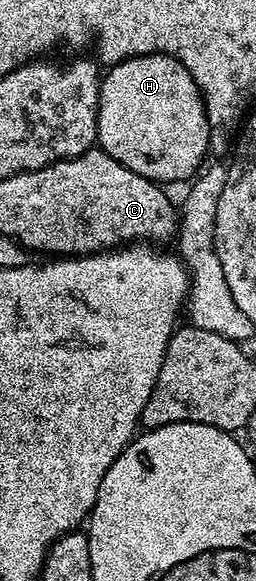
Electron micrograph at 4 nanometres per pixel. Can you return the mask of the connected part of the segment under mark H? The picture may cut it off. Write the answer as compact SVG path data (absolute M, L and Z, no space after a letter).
M156 52L150 56L133 56L121 64L112 65L106 72L109 73L104 73L97 105L97 144L101 151L111 154L111 158L135 174L155 180L162 186L196 177L206 163L205 152L210 151L211 129L209 116L205 113L205 100L189 71L175 58Z

